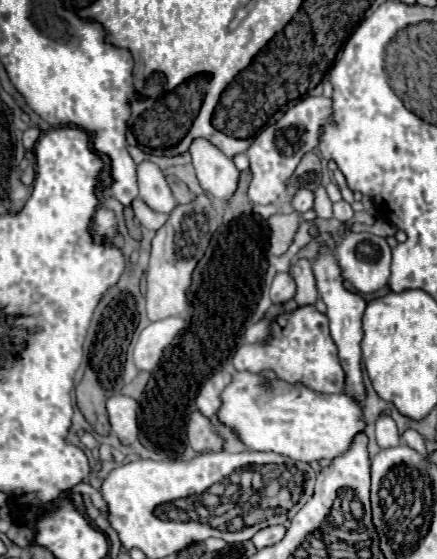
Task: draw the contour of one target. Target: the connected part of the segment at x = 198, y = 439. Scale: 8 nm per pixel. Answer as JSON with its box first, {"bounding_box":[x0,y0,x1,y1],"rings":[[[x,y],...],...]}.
{"bounding_box":[188,409,224,453],"rings":[[[198,409],[190,415],[188,421],[188,441],[196,451],[214,451],[220,453],[224,449],[224,437],[214,431],[214,425],[208,417],[204,417]]]}

